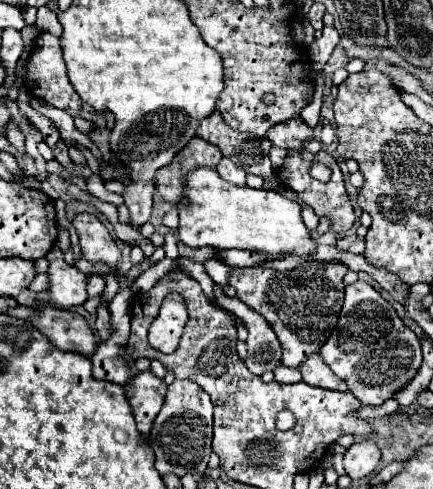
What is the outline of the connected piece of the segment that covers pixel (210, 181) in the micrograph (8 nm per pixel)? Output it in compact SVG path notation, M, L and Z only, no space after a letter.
M199 167L187 175L185 197L189 197L191 205L187 209L179 209L179 239L189 247L209 245L215 249L245 249L263 253L271 259L313 257L317 251L317 241L311 237L309 229L301 219L301 205L297 201L287 199L279 191L235 187L233 183L223 181L215 169Z

